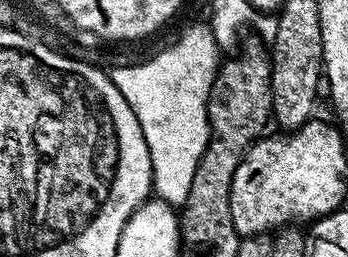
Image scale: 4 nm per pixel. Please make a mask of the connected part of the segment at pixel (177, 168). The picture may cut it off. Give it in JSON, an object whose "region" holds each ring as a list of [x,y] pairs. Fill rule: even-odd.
{"region":[[[203,22],[193,25],[176,44],[169,45],[152,60],[147,60],[144,64],[123,64],[120,68],[110,69],[113,86],[121,90],[121,98],[125,98],[125,102],[129,102],[129,110],[137,114],[141,134],[149,146],[153,192],[166,204],[181,206],[189,198],[189,186],[193,186],[197,162],[201,162],[201,154],[207,148],[207,140],[211,137],[211,127],[207,121],[207,103],[215,75],[219,73],[220,63],[221,51],[214,40],[211,25]]]}

